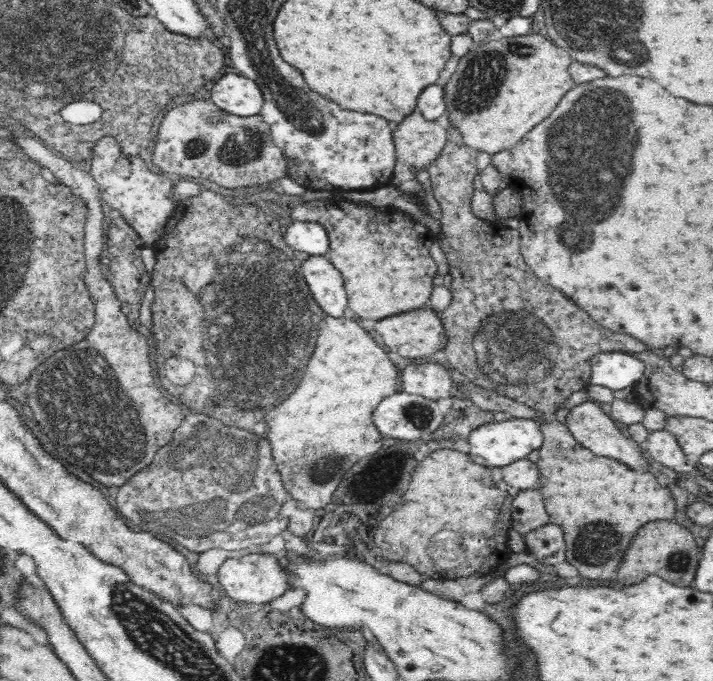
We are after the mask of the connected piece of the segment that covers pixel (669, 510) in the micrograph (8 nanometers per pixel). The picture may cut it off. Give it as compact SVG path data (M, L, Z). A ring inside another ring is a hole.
M548 380L546 384L514 386L512 390L514 392L510 392L510 396L513 400L544 414L543 444L538 449L540 457L537 462L541 476L539 491L544 498L549 522L564 528L568 542L567 562L573 564L582 576L600 576L600 580L608 580L614 570L618 570L624 550L640 526L652 520L675 517L676 501L672 492L654 471L630 470L629 466L612 458L596 456L579 444L570 429L555 419L556 408L562 406L572 394L560 394L560 390L558 394L548 394ZM616 528L622 528L622 534L616 532Z

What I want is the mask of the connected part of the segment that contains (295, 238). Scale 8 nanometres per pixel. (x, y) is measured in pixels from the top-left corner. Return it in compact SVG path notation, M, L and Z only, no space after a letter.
M294 221L288 225L283 238L293 251L305 252L310 256L326 256L329 252L328 233L320 223Z

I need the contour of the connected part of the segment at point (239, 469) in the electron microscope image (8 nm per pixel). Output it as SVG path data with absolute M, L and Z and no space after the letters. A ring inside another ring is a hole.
M200 413L198 416L184 416L181 425L176 428L172 434L172 440L168 440L168 444L164 444L155 452L155 459L146 467L136 472L128 482L118 487L116 496L116 509L123 520L128 524L135 525L136 528L149 530L153 534L164 533L172 540L176 540L176 544L182 544L192 550L192 552L201 553L210 549L221 548L226 552L231 552L232 557L240 557L257 550L261 544L270 542L274 536L278 536L282 531L287 529L288 517L281 514L282 504L291 500L291 494L283 487L280 471L277 470L276 459L272 456L269 440L262 436L246 436L246 430L238 430L238 428L228 428L224 426L220 420L204 416Z

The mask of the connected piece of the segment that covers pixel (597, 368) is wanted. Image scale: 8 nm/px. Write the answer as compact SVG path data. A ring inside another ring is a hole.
M602 352L591 359L591 384L620 390L634 386L642 378L645 364L622 352Z

